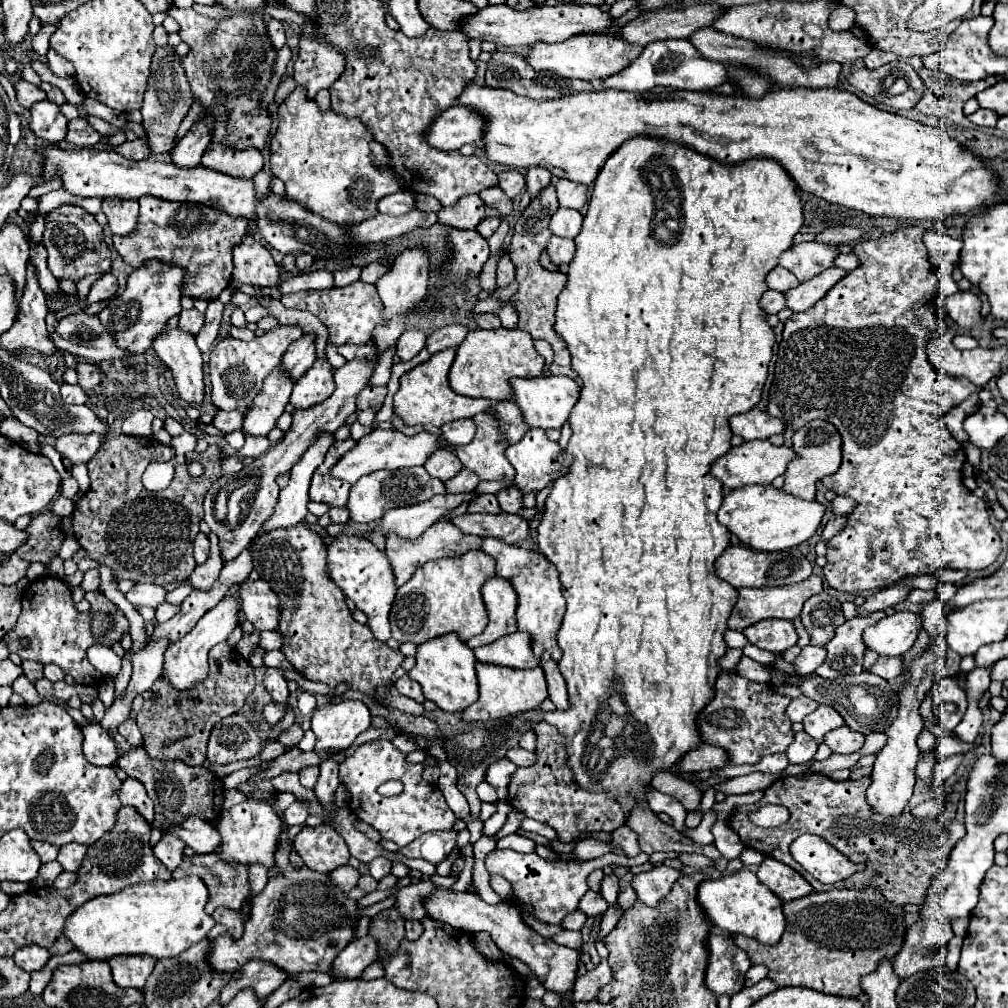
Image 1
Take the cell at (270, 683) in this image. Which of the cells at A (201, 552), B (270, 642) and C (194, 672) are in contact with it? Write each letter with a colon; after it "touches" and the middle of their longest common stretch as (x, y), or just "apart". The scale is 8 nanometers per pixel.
A: apart
B: apart
C: apart

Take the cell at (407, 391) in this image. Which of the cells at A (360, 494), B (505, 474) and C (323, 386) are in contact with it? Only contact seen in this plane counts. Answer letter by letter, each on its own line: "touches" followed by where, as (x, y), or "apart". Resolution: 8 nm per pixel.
A: apart
B: touches (482, 411)
C: apart

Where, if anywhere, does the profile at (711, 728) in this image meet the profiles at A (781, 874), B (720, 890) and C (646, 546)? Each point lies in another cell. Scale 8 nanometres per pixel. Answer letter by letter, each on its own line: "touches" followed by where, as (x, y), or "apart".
A: apart
B: apart
C: touches (705, 706)

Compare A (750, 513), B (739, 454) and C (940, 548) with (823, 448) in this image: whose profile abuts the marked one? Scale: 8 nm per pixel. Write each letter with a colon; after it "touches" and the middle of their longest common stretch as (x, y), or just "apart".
A: touches (796, 496)
B: touches (792, 460)
C: touches (840, 436)

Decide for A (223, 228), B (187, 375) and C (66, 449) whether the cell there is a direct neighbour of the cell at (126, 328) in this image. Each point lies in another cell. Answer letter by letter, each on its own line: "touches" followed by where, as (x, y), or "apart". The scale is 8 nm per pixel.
A: touches (170, 264)
B: touches (154, 337)
C: apart

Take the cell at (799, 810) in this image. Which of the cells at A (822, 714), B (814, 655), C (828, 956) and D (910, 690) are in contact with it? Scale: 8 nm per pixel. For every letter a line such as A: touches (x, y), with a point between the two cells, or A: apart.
A: apart
B: apart
C: touches (862, 887)
D: touches (873, 808)

